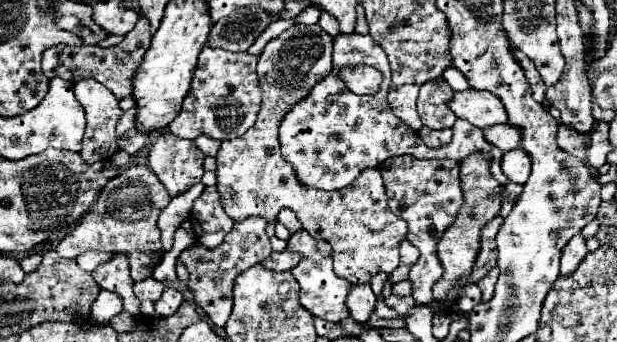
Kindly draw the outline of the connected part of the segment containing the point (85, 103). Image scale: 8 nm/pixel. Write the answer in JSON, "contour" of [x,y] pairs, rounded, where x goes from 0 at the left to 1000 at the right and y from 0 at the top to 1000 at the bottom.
{"contour":[[[130,231],[126,243],[120,243],[120,272],[123,289],[130,295],[130,307],[139,325],[139,389],[133,406],[133,465],[139,477],[156,477],[156,471],[169,471],[178,465],[178,453],[191,436],[188,430],[188,360],[194,348],[194,336],[201,330],[191,307],[191,289],[178,272],[178,260],[172,260],[165,243],[159,243],[156,231]]]}

